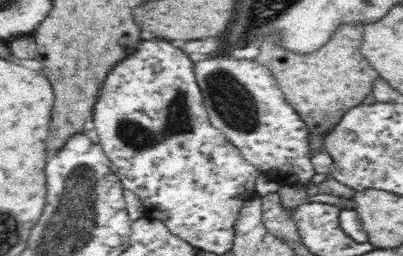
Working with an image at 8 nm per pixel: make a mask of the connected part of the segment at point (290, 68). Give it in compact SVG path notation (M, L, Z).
M344 24L336 27L328 42L319 50L309 54L299 54L278 44L278 36L266 36L260 44L260 54L255 61L262 63L274 75L278 87L284 93L285 101L301 116L308 128L320 129L322 135L327 130L334 129L341 116L353 106L364 102L364 98L371 94L373 81L379 74L374 67L362 55L362 28L356 24Z

